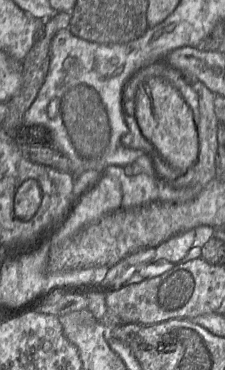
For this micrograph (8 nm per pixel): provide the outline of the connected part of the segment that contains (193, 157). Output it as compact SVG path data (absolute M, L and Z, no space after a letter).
M152 77L140 84L136 92L134 117L142 134L171 168L185 172L195 164L199 153L199 141L193 112L179 91L169 82Z

